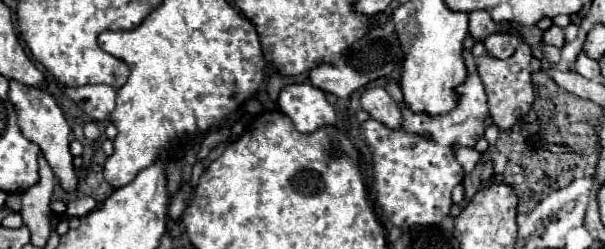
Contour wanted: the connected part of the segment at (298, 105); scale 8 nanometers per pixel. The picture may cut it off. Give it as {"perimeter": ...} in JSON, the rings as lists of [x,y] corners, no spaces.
{"perimeter":[[[299,82],[299,84],[289,84],[281,90],[279,94],[279,108],[293,120],[295,128],[299,132],[315,132],[315,128],[323,124],[335,124],[335,110],[327,102],[325,92],[311,82]]]}

